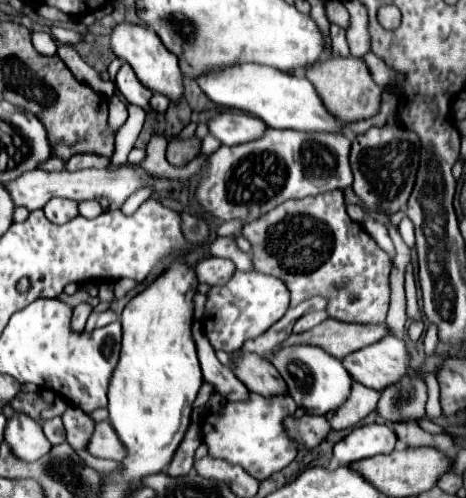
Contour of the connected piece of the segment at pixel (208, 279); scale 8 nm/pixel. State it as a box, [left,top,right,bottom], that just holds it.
[197,257,235,285]

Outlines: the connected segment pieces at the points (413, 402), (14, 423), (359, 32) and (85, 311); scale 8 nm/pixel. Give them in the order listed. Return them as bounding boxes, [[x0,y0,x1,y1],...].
[[375,371,427,427],[5,411,51,461],[345,25,369,57],[73,303,93,331]]

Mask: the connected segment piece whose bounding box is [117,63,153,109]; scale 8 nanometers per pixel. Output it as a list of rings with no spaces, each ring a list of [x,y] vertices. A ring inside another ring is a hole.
[[[121,65],[119,73],[117,73],[117,89],[121,91],[121,95],[127,99],[127,103],[139,105],[143,109],[147,109],[149,99],[151,99],[151,91],[147,87],[143,87],[137,79],[137,75],[133,73],[131,65]]]

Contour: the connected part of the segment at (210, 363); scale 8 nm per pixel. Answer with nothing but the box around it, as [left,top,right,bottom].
[193,321,247,401]

